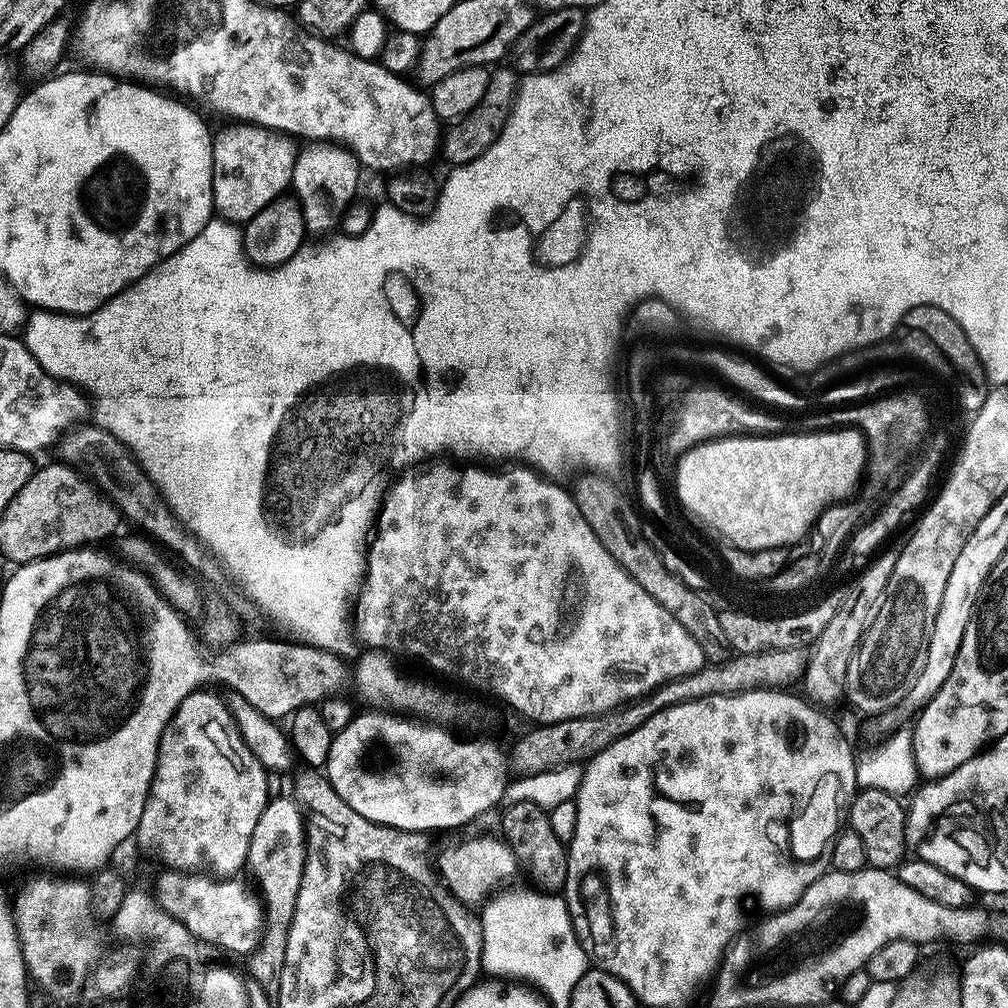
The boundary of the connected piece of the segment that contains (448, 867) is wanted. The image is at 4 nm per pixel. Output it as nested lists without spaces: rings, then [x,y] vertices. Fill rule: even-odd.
[[[472,836],[469,840],[460,840],[442,849],[440,857],[435,857],[434,864],[443,887],[465,906],[483,905],[500,888],[499,884],[510,879],[518,869],[511,845],[496,836]]]

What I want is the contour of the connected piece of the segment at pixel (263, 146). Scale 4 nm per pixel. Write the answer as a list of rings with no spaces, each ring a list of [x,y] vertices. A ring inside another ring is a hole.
[[[232,126],[212,138],[212,206],[215,215],[237,226],[244,226],[260,210],[283,197],[292,183],[297,145],[287,135],[259,126]]]

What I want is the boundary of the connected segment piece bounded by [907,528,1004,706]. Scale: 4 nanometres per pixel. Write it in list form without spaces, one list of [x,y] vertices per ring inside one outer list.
[[[980,528],[980,532],[974,530],[974,533],[966,540],[966,544],[962,546],[962,551],[958,554],[953,569],[950,570],[946,587],[942,592],[942,601],[938,606],[934,631],[930,636],[926,664],[922,666],[922,674],[918,674],[918,682],[914,682],[914,686],[908,692],[907,703],[909,705],[923,706],[927,704],[932,695],[940,689],[942,682],[946,682],[946,678],[950,678],[950,670],[954,668],[958,650],[961,649],[962,635],[965,634],[966,626],[972,621],[989,574],[992,573],[996,561],[1003,551],[996,539],[988,536],[988,530],[984,530],[984,528]]]

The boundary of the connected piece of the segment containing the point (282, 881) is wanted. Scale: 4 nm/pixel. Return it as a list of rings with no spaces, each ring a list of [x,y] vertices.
[[[291,795],[288,796],[280,796],[277,800],[276,797],[269,799],[267,806],[262,810],[262,818],[258,818],[258,826],[254,826],[254,834],[250,838],[247,865],[253,867],[260,875],[260,880],[264,883],[263,895],[269,909],[288,910],[295,905],[296,895],[306,871],[306,816],[299,803]]]

